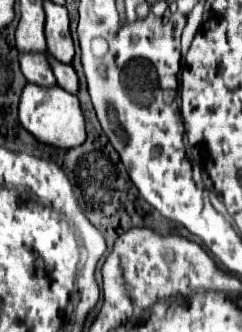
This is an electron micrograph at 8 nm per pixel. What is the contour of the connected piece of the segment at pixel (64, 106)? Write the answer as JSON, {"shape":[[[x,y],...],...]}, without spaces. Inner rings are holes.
{"shape":[[[27,83],[21,93],[19,101],[19,121],[21,125],[35,135],[41,143],[55,145],[55,147],[77,147],[85,141],[85,121],[79,107],[79,101],[73,93],[65,91],[61,85],[41,87],[35,83]]]}

